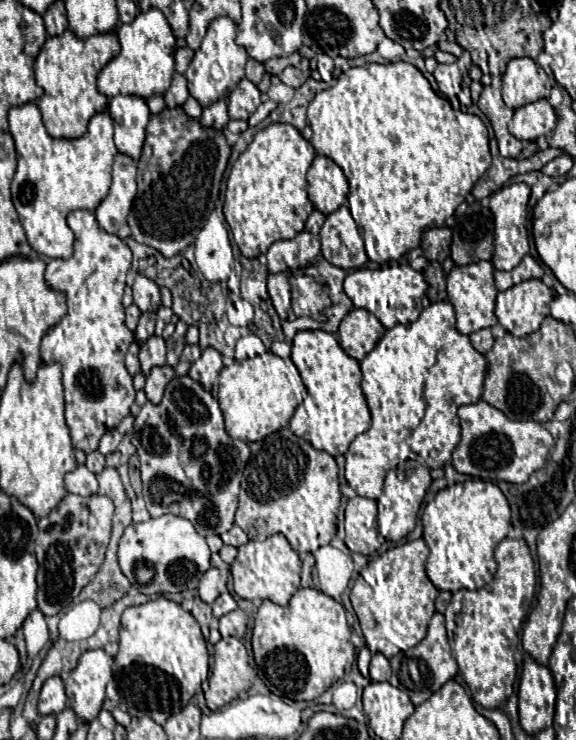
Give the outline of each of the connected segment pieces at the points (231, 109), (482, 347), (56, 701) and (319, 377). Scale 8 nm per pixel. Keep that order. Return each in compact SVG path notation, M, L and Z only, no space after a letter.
M244 77L228 97L228 115L230 119L248 119L258 105L260 105L260 91L252 81Z
M480 329L480 331L472 333L470 341L472 341L474 349L478 349L480 353L488 353L492 349L492 345L494 345L494 337L492 337L490 329Z
M58 675L46 679L42 691L40 691L40 701L38 701L38 711L40 715L56 715L68 705L68 697L64 691L64 683Z
M320 329L296 333L292 342L291 360L302 375L308 396L298 405L290 419L290 429L332 457L344 455L352 439L370 427L370 411L360 389L362 373L358 361L342 351L334 335Z

